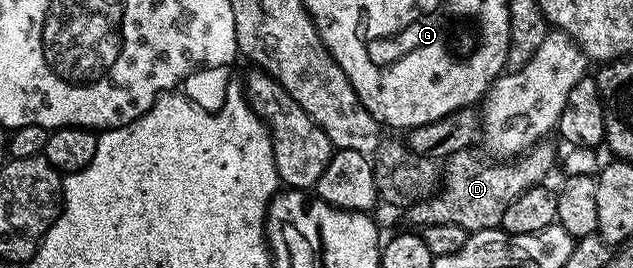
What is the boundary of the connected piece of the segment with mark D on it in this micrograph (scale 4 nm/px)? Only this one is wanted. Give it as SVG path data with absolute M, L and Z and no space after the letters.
M539 142L531 146L521 156L509 162L494 162L489 159L478 160L474 150L454 153L444 160L440 168L440 187L434 195L411 204L405 209L414 226L428 224L455 224L467 234L476 230L488 230L501 225L504 210L524 194L524 190L537 188L550 172L554 164L554 148L550 142Z

